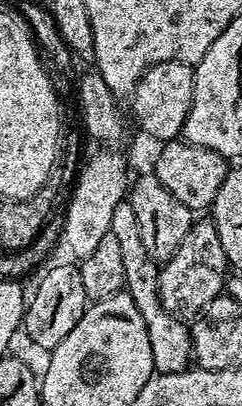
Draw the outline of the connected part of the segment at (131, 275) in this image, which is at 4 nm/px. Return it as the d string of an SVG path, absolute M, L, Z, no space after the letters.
M128 200L120 202L110 216L110 232L118 236L118 245L122 251L122 264L126 267L124 285L126 293L134 300L138 312L146 320L146 332L150 336L150 353L154 355L154 371L158 374L182 372L189 369L192 352L192 332L184 326L177 315L172 314L160 299L160 272L155 261L151 261L140 239L138 220L134 208Z

